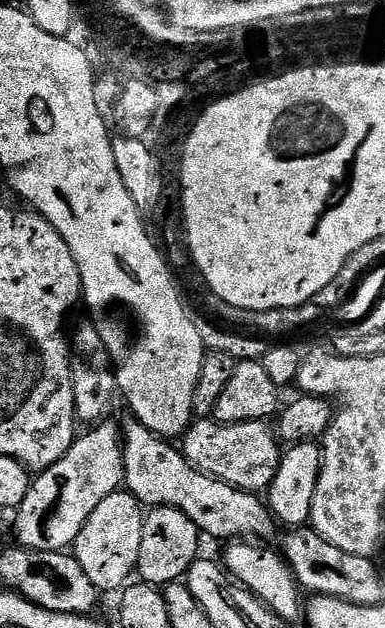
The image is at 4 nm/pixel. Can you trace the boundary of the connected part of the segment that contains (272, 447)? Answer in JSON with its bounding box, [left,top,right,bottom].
[180,419,284,495]

